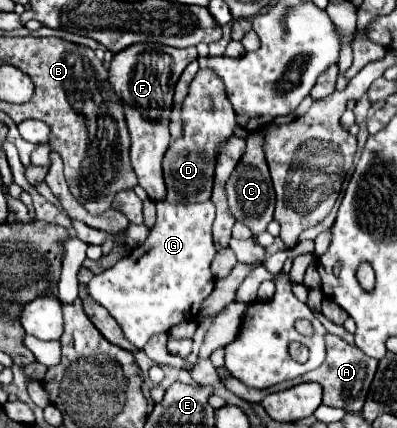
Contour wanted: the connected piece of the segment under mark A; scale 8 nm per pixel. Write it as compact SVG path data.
M328 335L328 337L324 337L324 341L326 341L326 359L324 359L324 363L318 369L306 373L304 377L274 385L272 393L284 391L284 389L300 385L300 383L320 383L322 389L324 389L324 405L342 407L346 411L362 411L364 401L366 401L366 393L370 389L372 377L374 377L376 367L378 367L378 361L372 361L372 357L368 357L366 353L360 353L360 349L348 345L346 341L342 341L336 335Z

